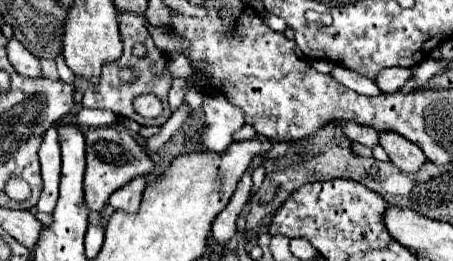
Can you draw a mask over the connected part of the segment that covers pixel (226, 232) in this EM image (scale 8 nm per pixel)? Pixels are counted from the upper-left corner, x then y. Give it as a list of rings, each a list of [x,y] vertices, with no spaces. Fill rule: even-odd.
[[[255,157],[251,161],[251,167],[243,175],[243,179],[237,183],[237,189],[235,189],[231,201],[227,203],[227,207],[213,221],[211,233],[213,233],[213,239],[217,239],[219,245],[225,245],[237,233],[237,217],[241,215],[241,211],[245,209],[245,205],[247,205],[247,201],[251,197],[251,187],[253,187],[251,175],[253,175],[253,171],[257,169],[259,163],[261,163],[261,157]]]

